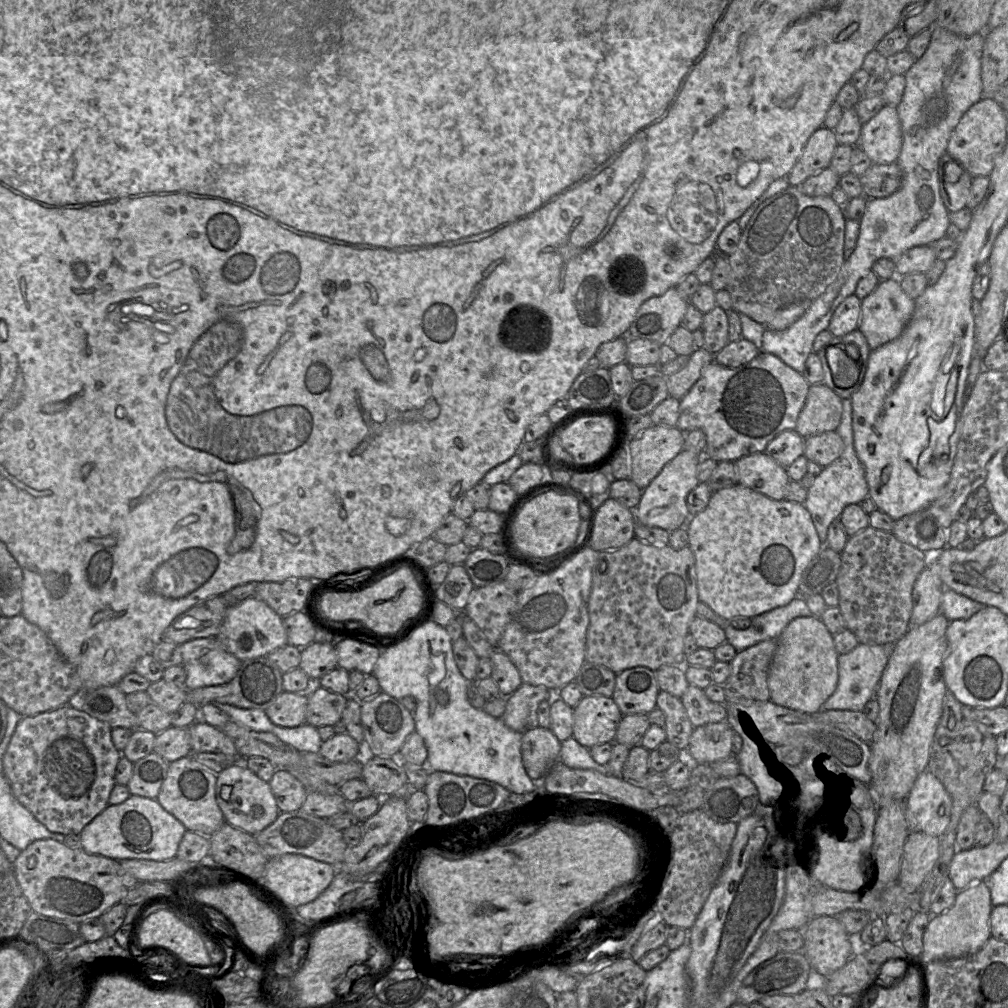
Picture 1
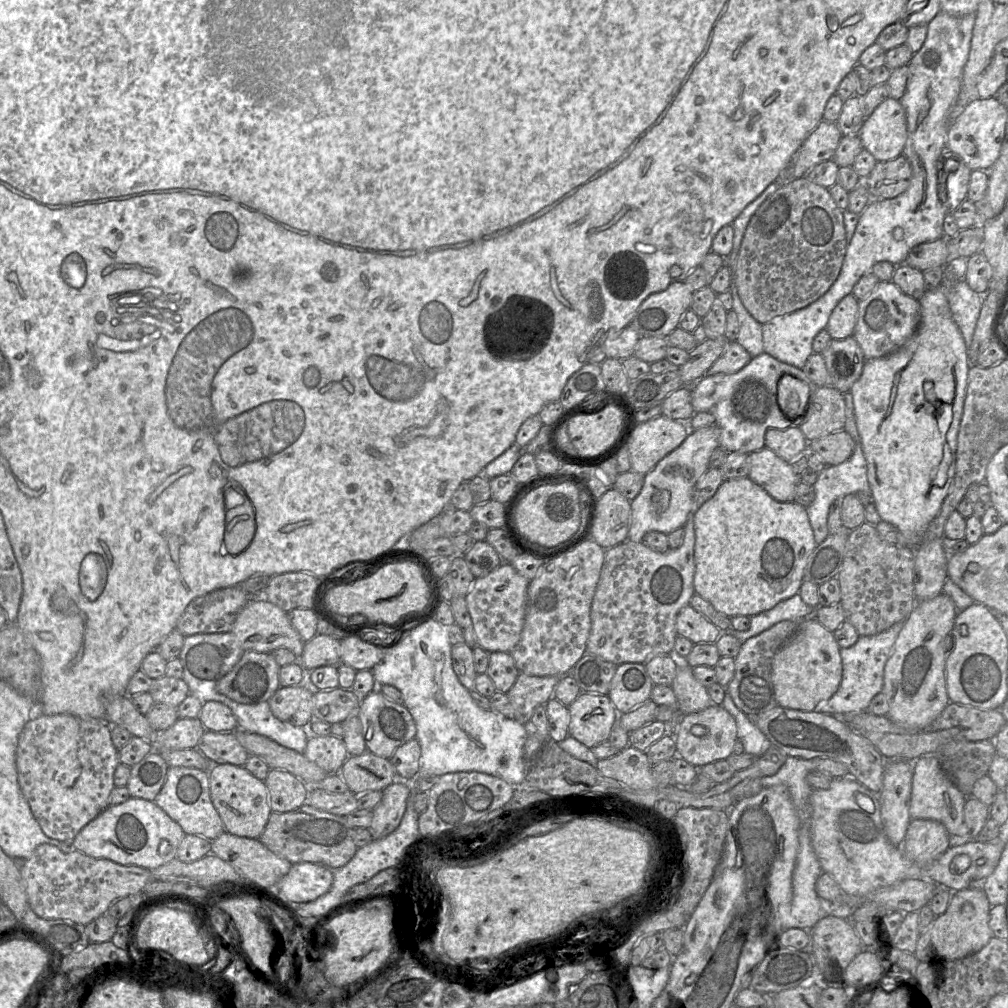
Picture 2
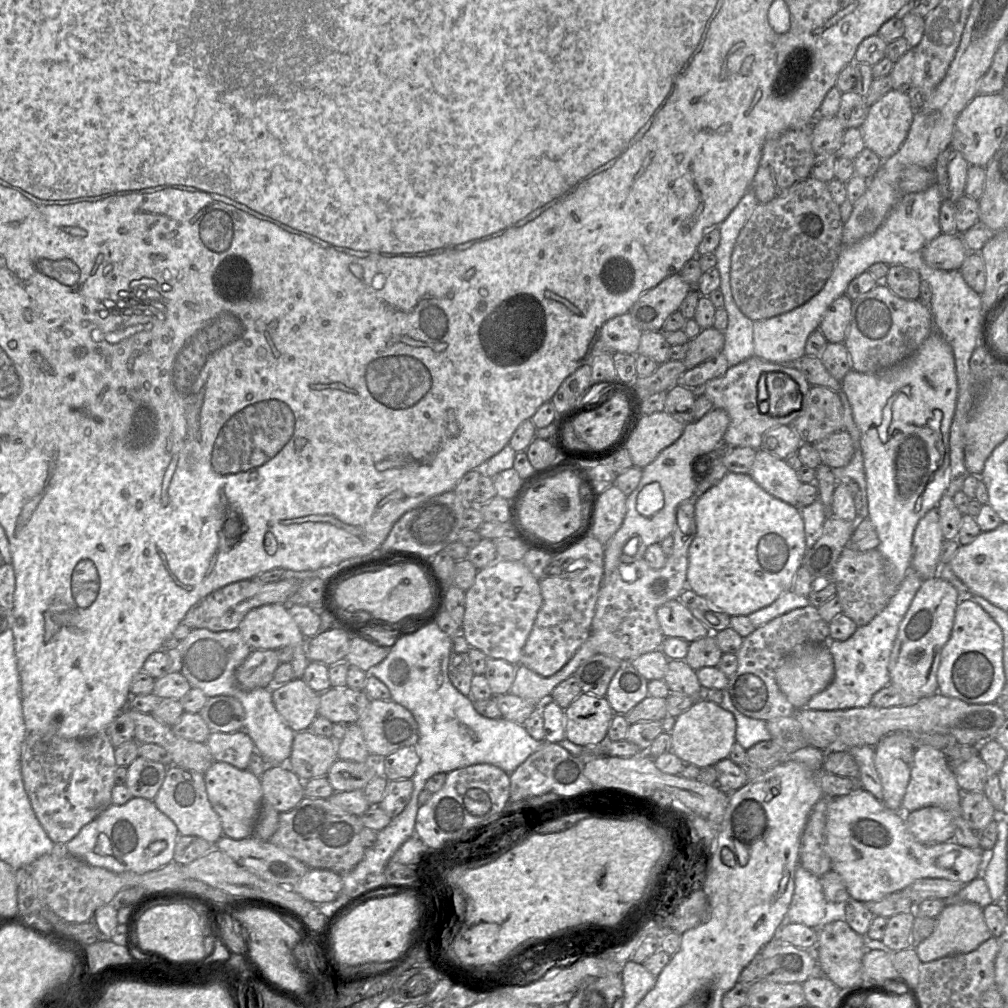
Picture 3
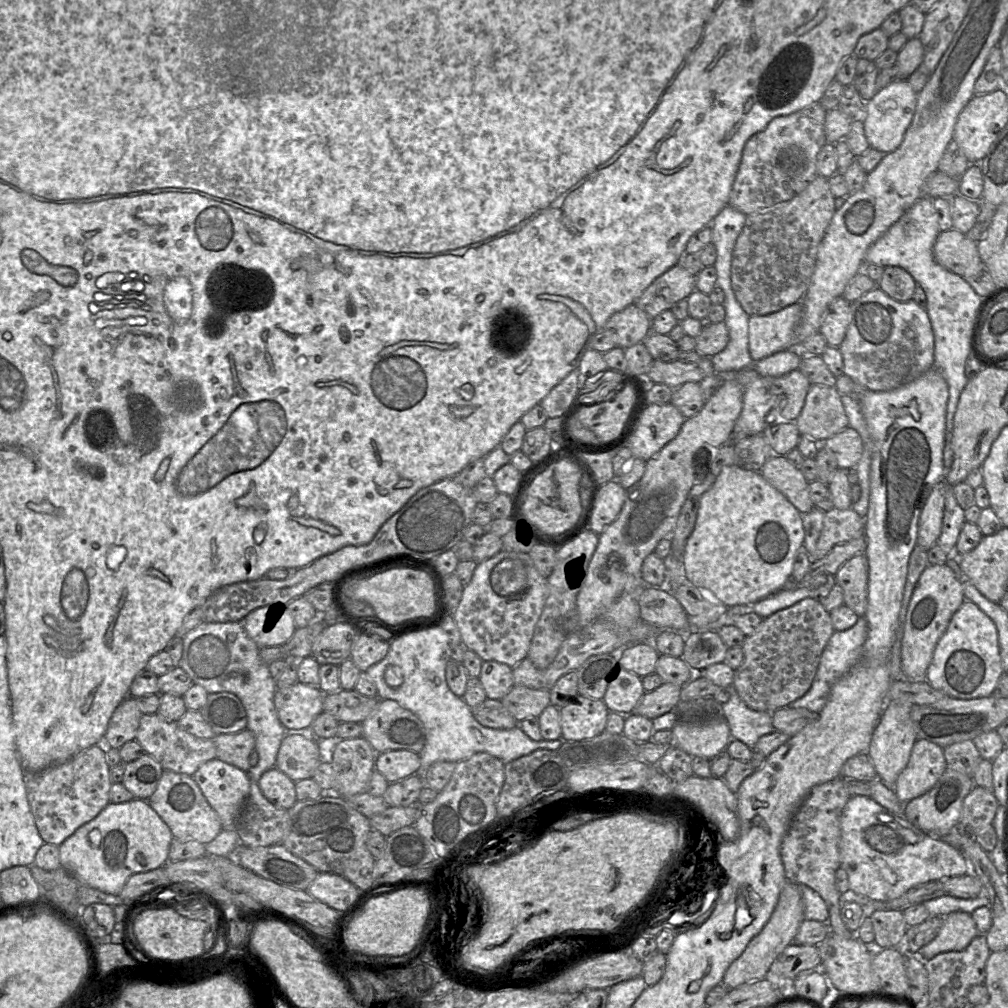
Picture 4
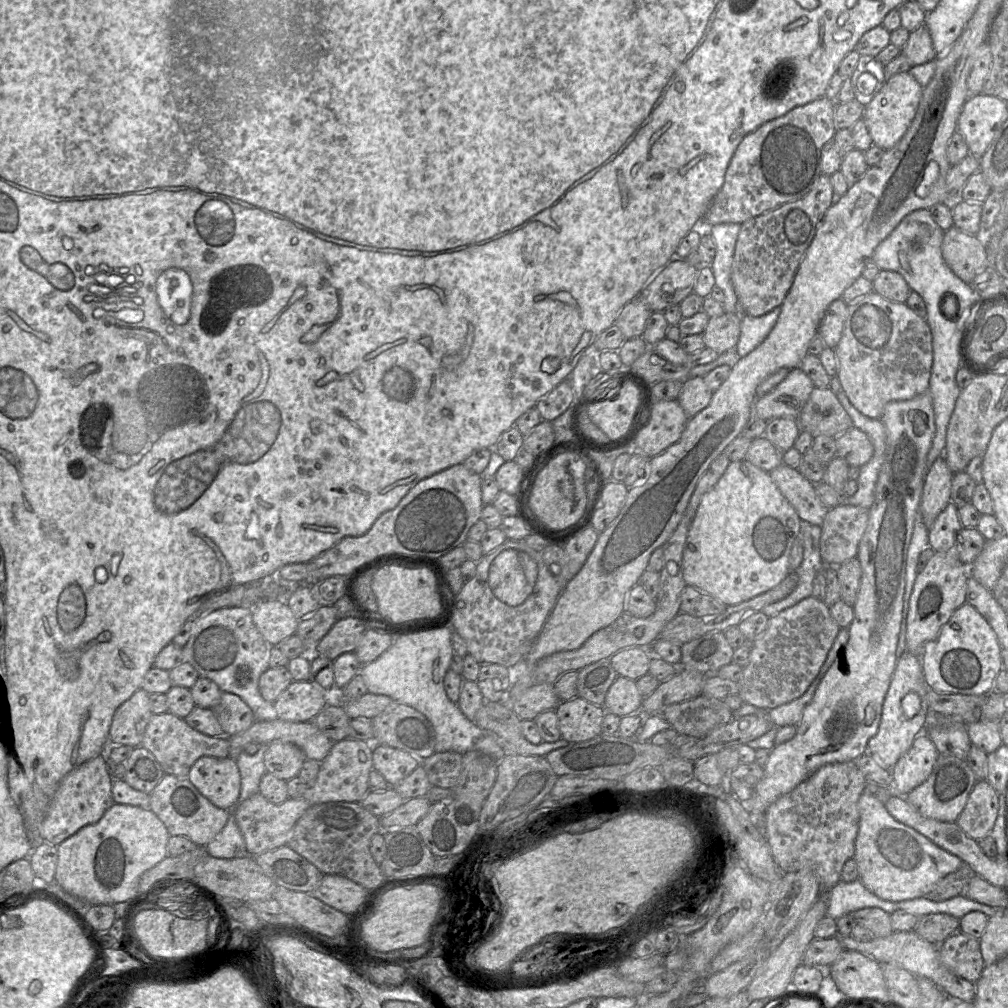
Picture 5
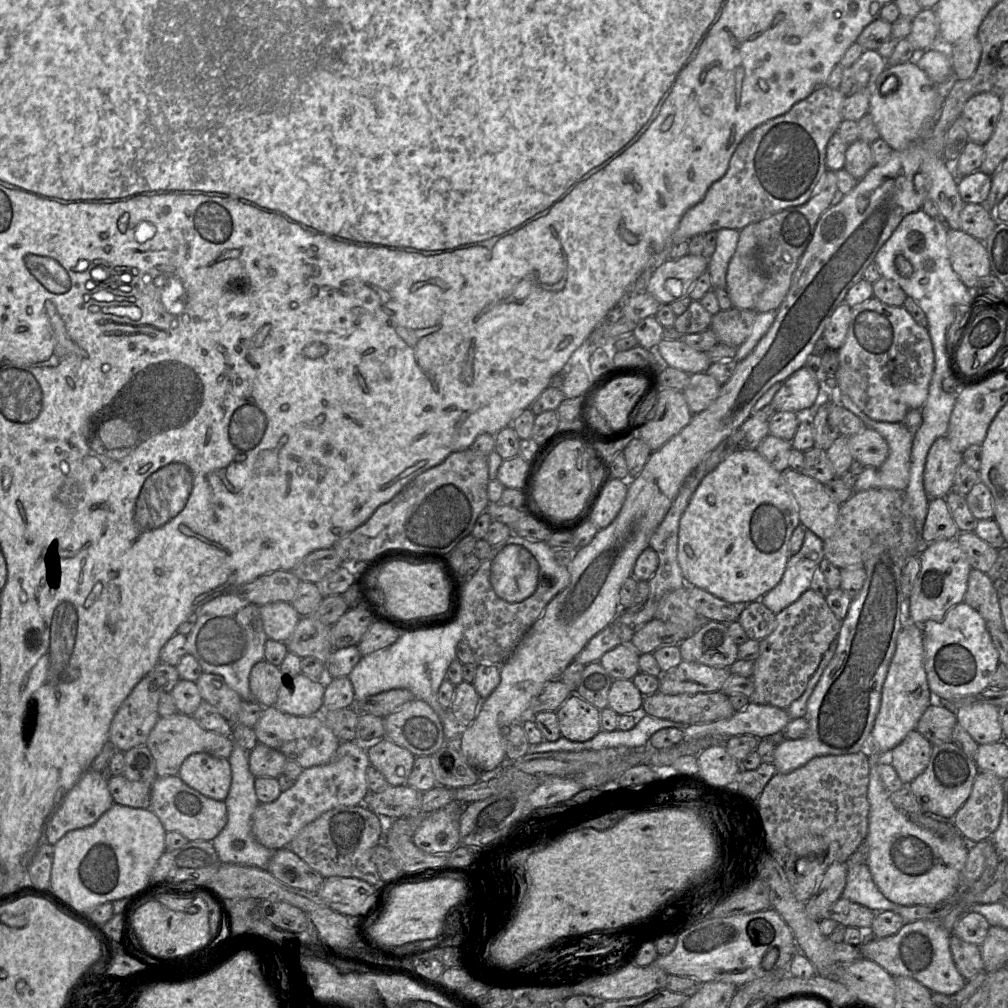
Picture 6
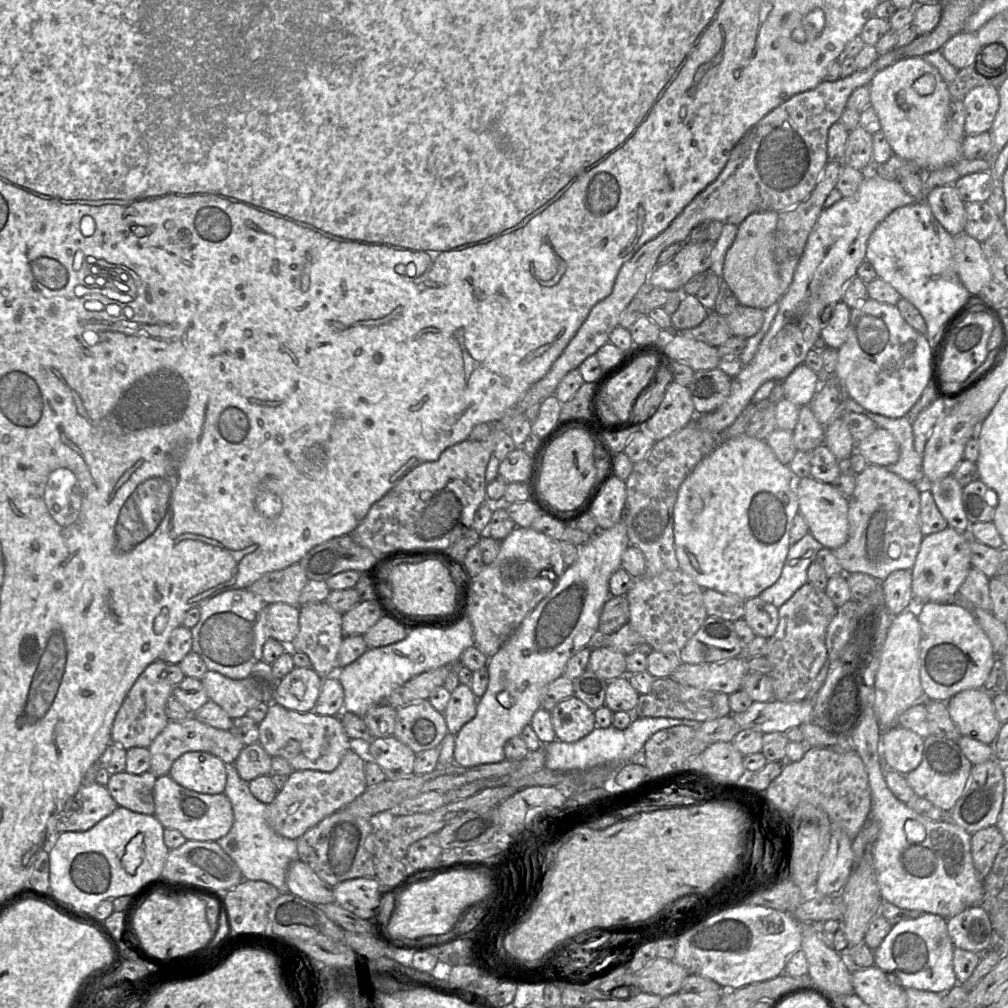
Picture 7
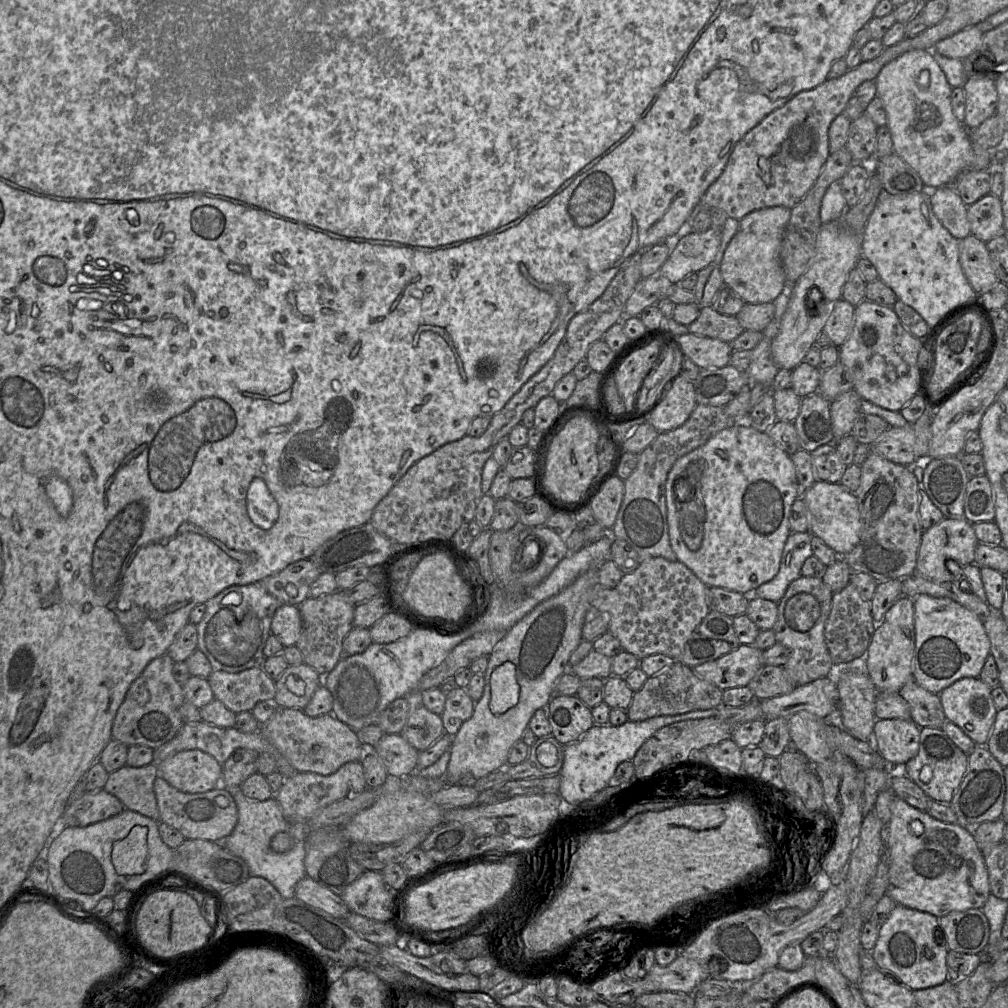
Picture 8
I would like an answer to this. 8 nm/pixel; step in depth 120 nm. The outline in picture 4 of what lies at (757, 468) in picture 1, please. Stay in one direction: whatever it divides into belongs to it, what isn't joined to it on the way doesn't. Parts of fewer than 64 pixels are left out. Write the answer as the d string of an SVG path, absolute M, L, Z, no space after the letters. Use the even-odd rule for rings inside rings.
M772 455L762 467L760 473L799 512L807 513L814 508L810 497L809 483L800 469L795 467L786 456Z

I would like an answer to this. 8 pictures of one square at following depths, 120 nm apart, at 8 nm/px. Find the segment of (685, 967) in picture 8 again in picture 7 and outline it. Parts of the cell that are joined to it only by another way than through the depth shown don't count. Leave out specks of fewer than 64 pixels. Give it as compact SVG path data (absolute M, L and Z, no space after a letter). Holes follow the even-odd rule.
M656 957L641 971L633 974L637 977L639 991L664 998L678 993L684 978L689 973L673 960Z

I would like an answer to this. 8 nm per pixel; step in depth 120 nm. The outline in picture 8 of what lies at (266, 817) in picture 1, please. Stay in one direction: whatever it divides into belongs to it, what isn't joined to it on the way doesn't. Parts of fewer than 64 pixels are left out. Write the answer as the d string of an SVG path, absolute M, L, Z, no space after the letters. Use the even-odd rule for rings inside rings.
M198 749L178 752L155 764L159 776L181 792L204 793L221 783L222 765Z

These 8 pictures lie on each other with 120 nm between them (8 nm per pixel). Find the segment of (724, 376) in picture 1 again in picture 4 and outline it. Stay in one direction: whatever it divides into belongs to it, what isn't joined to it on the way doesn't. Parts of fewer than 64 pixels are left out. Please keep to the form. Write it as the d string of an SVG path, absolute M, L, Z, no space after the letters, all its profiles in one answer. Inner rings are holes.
M752 368L730 375L743 387L743 408L736 421L733 437L748 437L762 434L770 425L781 422L795 422L800 415L807 393L812 385L800 369L780 377L763 377Z

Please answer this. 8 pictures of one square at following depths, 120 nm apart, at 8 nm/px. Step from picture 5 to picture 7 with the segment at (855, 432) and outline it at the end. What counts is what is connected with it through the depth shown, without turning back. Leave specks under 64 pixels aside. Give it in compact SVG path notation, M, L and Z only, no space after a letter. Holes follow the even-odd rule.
M883 428L876 430L867 438L855 444L868 464L882 467L895 464L900 457L900 447L894 436Z

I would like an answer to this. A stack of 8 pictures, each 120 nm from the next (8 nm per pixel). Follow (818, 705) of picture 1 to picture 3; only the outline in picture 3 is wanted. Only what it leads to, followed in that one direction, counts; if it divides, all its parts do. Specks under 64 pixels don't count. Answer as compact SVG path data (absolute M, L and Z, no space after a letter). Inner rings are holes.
M806 643L787 656L775 672L776 682L788 701L798 710L805 708L808 701L825 690L835 675L833 656L827 644Z

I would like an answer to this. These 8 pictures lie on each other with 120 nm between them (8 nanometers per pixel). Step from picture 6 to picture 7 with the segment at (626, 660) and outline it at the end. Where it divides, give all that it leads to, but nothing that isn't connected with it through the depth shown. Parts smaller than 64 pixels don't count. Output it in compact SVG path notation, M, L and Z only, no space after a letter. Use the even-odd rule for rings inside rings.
M600 645L591 649L586 670L611 681L627 674L625 657L626 655L621 652Z

